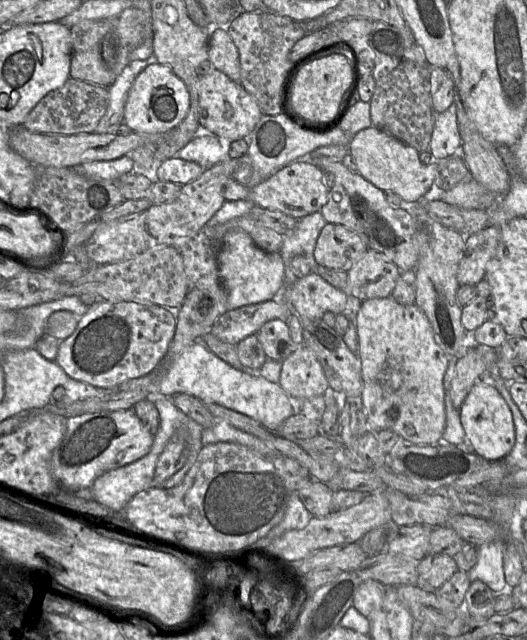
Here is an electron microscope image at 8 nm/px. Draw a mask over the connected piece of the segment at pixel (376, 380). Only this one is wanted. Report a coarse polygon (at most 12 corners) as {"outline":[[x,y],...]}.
{"outline":[[365,300],[368,431],[443,440],[449,358],[422,310]]}

